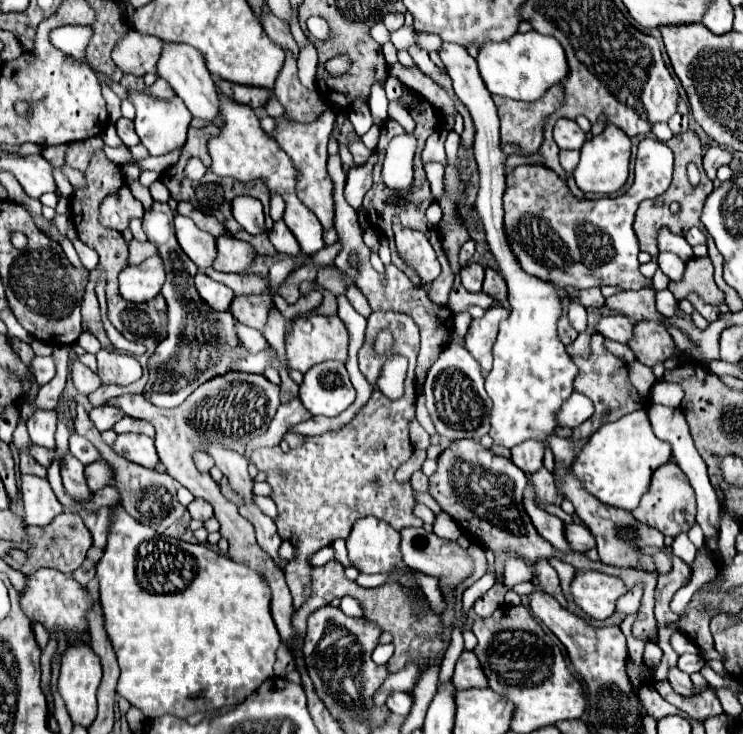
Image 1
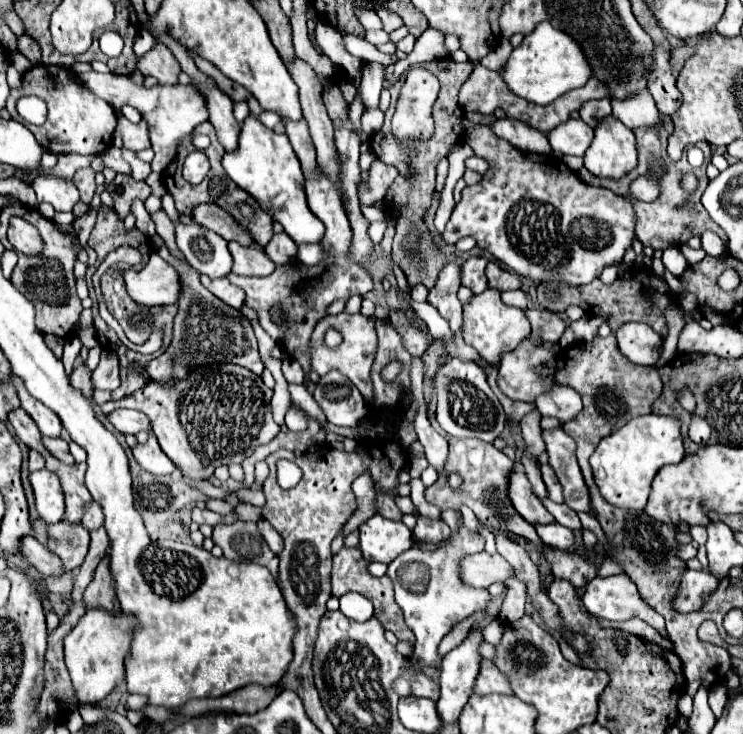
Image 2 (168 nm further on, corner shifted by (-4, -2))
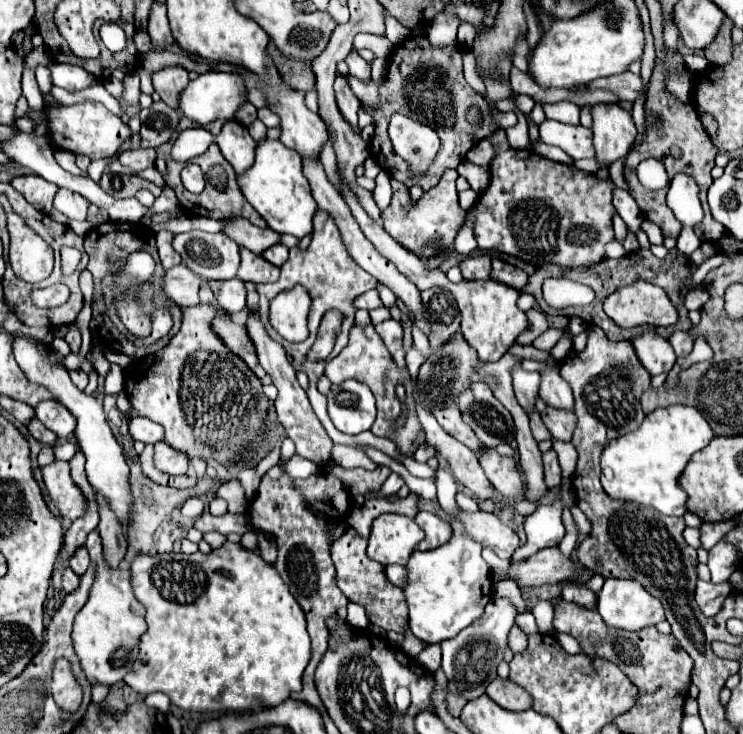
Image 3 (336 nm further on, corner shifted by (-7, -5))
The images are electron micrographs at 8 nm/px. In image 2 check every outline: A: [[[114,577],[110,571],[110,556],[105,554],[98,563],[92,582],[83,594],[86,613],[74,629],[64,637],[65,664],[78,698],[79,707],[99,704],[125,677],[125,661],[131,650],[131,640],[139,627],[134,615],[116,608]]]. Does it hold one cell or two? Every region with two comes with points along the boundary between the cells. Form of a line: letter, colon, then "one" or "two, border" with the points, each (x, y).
A: two, border (87, 609), (94, 606), (102, 606), (108, 610), (116, 609)

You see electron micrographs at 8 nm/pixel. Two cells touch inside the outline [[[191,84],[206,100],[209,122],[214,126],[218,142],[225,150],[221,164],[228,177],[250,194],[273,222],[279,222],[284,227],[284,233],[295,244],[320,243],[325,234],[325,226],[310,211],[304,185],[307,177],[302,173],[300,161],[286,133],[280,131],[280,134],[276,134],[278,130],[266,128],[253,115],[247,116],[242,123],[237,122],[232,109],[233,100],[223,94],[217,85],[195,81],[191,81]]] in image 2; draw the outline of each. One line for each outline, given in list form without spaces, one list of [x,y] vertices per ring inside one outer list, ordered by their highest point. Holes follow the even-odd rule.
[[[191,81],[191,84],[206,100],[209,122],[214,126],[218,142],[224,147],[225,153],[234,152],[239,147],[242,125],[234,117],[233,100],[212,83]]]
[[[247,116],[241,123],[239,147],[234,152],[225,153],[221,164],[228,177],[235,185],[250,194],[260,206],[263,213],[267,213],[273,222],[279,222],[283,231],[294,243],[320,243],[325,234],[325,226],[315,218],[310,211],[305,192],[305,179],[300,161],[292,149],[286,133],[266,128],[259,118]]]

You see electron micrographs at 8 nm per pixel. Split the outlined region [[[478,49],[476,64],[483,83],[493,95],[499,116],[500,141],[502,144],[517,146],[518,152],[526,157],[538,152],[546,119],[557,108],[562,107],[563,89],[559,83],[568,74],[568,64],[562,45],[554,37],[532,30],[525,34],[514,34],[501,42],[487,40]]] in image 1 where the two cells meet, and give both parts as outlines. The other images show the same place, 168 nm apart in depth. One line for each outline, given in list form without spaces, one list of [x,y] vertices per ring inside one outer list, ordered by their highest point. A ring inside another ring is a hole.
[[[536,30],[517,33],[508,40],[487,40],[480,47],[476,64],[480,77],[492,95],[524,102],[534,102],[552,85],[559,84],[568,74],[568,64],[562,45],[554,37]]]
[[[559,84],[552,85],[540,99],[534,102],[512,100],[503,96],[493,95],[499,116],[499,132],[502,144],[512,144],[518,147],[518,152],[526,157],[538,152],[543,139],[543,127],[546,119],[557,108],[562,107],[563,89]]]

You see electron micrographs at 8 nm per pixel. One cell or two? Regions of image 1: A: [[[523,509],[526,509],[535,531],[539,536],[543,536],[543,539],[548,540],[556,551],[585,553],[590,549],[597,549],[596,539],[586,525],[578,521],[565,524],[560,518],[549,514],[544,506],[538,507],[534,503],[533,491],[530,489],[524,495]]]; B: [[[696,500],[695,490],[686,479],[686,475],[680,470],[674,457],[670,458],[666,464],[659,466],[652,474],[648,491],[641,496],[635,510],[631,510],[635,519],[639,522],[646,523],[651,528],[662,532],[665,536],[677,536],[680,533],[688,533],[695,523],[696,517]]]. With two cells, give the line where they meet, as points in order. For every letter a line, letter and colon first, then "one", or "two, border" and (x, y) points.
A: two, border (565, 524), (566, 541), (573, 550)
B: one

